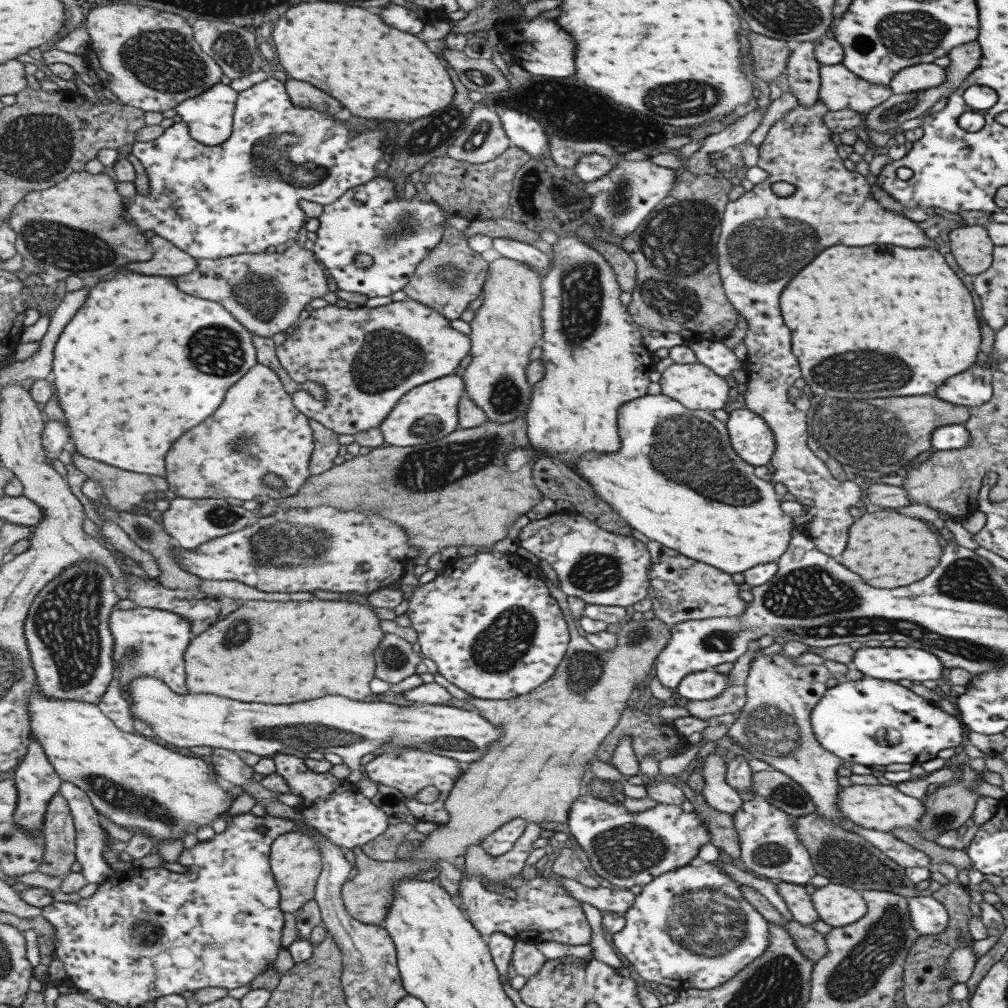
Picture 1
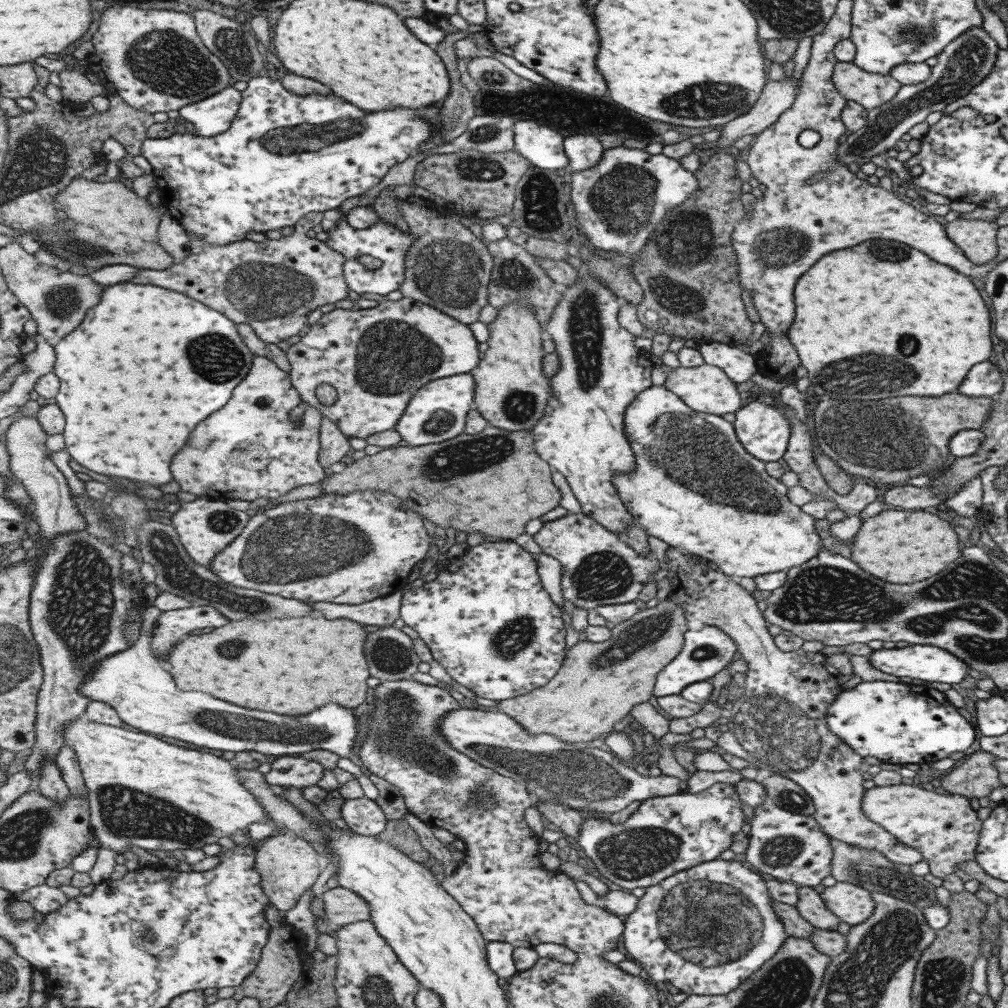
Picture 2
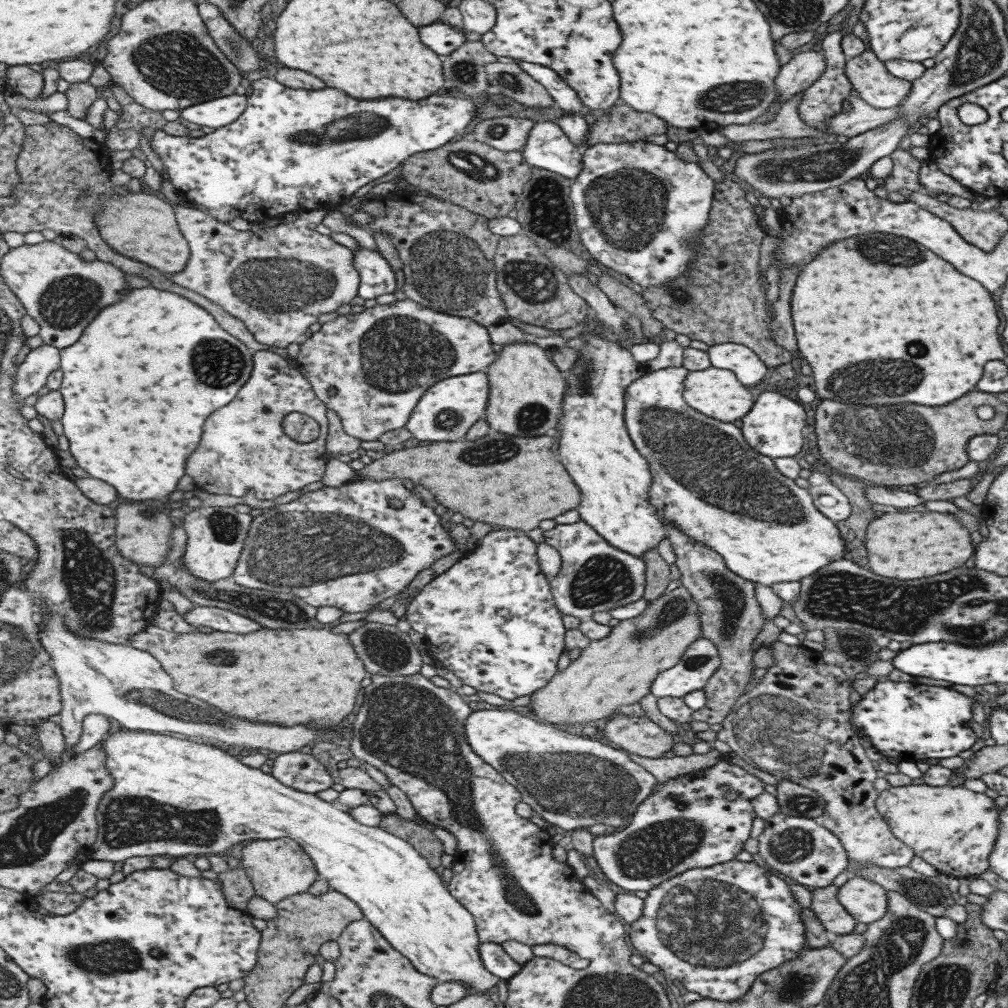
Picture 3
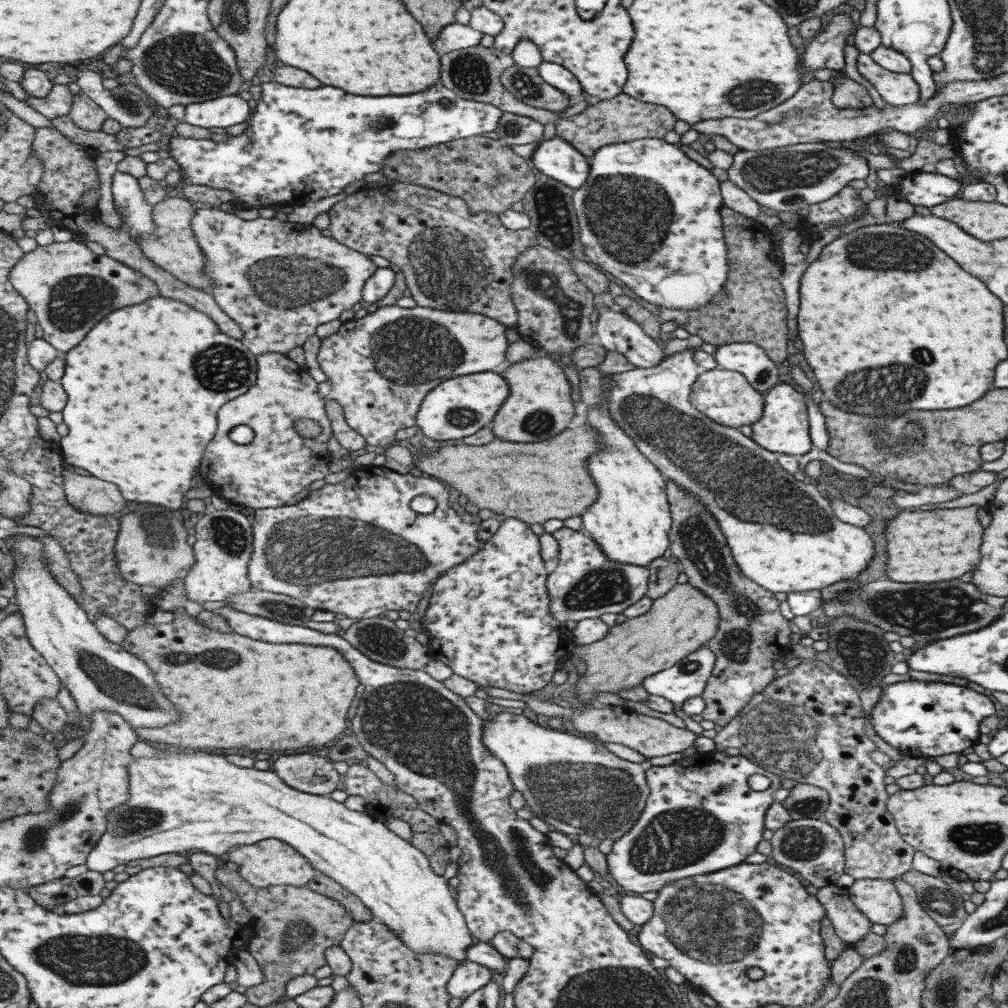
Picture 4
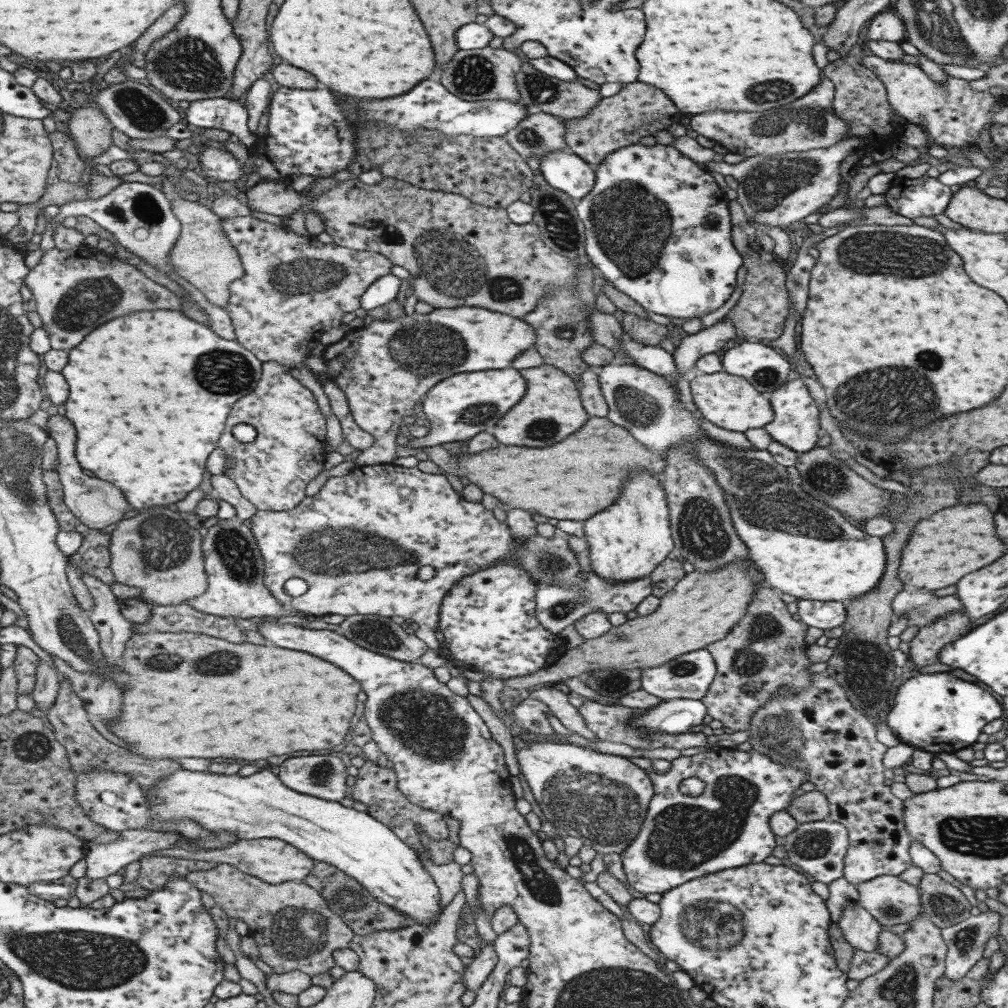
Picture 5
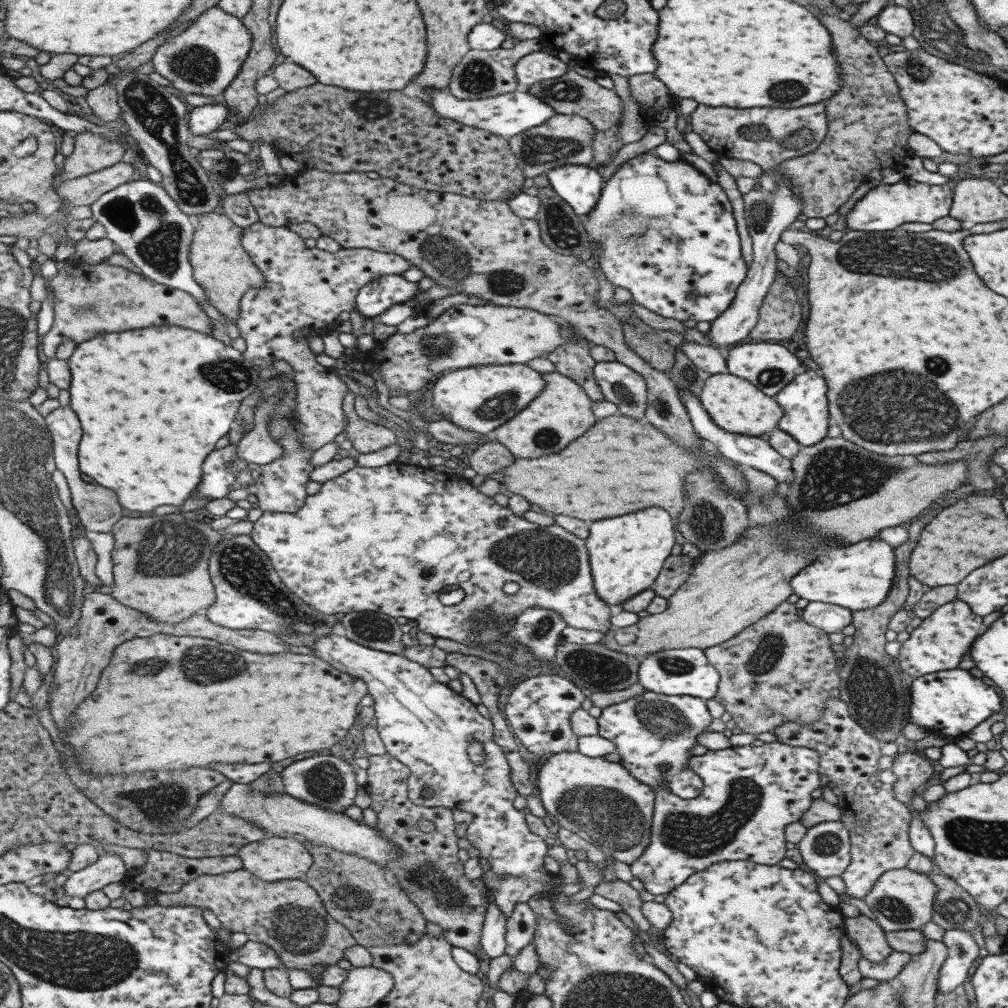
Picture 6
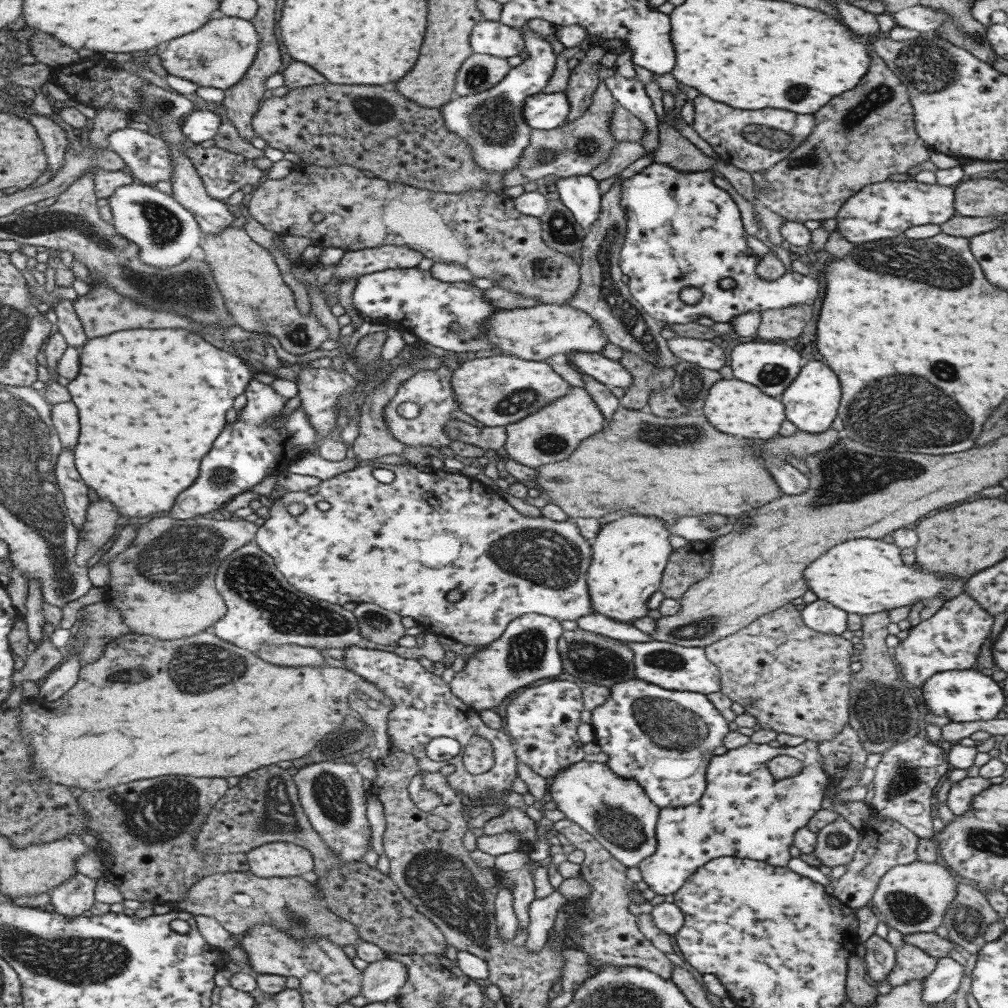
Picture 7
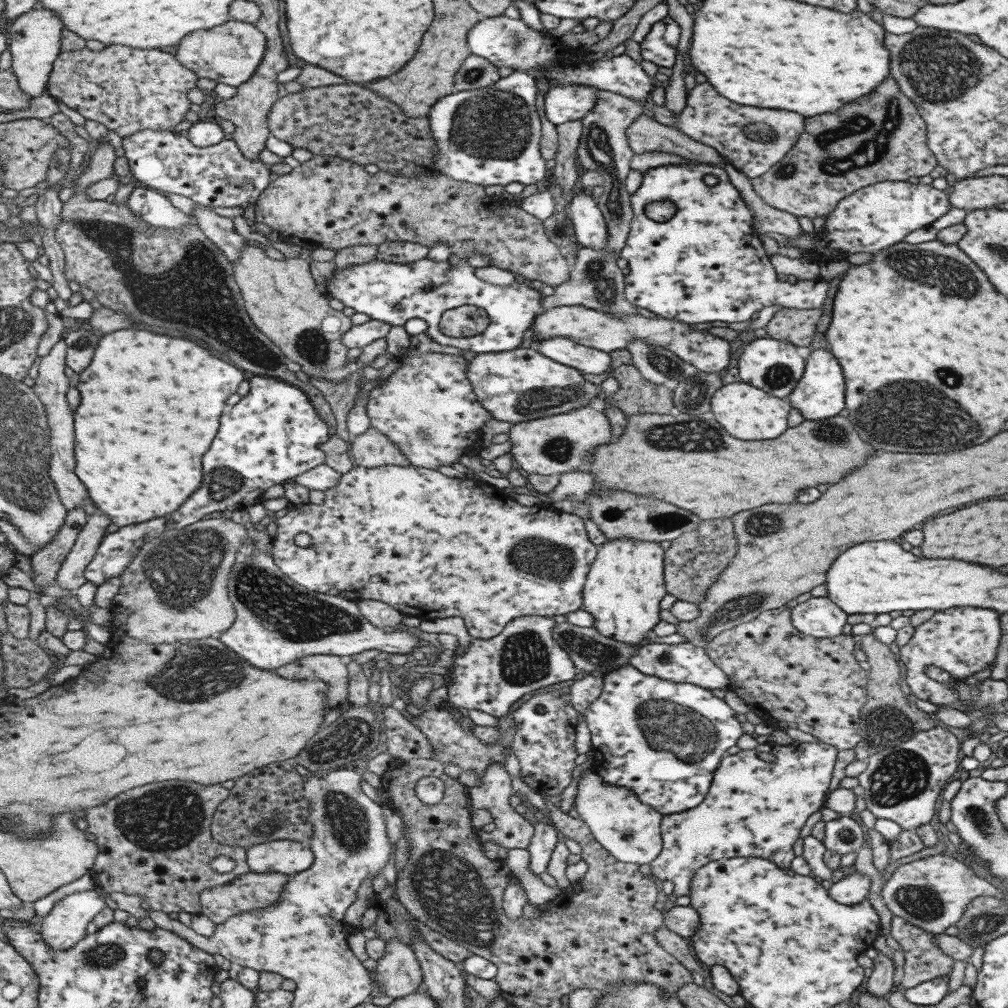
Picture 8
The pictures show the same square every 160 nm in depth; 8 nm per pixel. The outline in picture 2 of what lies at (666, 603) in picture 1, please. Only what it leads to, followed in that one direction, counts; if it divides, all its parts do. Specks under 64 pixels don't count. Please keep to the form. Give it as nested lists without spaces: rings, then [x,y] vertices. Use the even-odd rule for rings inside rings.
[[[674,547],[667,549],[665,556],[667,568],[660,573],[660,576],[666,576],[669,588],[671,588],[670,592],[667,592],[666,599],[672,600],[684,610],[686,622],[695,620],[707,626],[720,628],[734,640],[736,651],[746,662],[744,694],[733,703],[733,708],[727,717],[727,731],[721,733],[717,739],[715,750],[720,754],[730,753],[747,761],[751,768],[757,770],[756,777],[753,779],[757,783],[761,783],[771,774],[777,774],[798,784],[812,800],[815,808],[813,820],[825,836],[859,848],[876,850],[897,864],[909,866],[921,861],[920,852],[900,843],[889,835],[889,832],[869,821],[861,812],[860,800],[865,790],[861,787],[864,761],[861,757],[857,757],[847,745],[842,744],[837,736],[831,735],[825,727],[825,714],[827,714],[829,704],[837,698],[839,692],[843,692],[841,686],[837,685],[837,676],[840,675],[837,669],[829,666],[826,657],[819,652],[806,652],[800,648],[793,652],[783,652],[777,649],[772,636],[767,633],[766,622],[757,609],[755,599],[737,584],[737,579],[725,576],[721,571],[712,569],[707,563],[696,561]]]

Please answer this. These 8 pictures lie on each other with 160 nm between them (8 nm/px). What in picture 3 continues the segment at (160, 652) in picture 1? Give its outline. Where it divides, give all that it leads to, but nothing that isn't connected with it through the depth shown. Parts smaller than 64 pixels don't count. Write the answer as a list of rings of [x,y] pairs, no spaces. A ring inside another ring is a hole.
[[[194,606],[180,616],[193,627],[205,626],[219,632],[245,634],[245,632],[259,630],[259,624],[253,622],[250,618],[210,606]]]

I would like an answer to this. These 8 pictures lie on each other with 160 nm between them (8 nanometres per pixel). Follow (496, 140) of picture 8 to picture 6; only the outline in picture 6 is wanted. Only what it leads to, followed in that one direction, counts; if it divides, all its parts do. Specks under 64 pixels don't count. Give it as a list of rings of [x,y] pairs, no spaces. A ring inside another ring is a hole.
[[[545,49],[522,56],[514,66],[518,90],[527,90],[540,80],[552,79],[567,72],[565,64]]]

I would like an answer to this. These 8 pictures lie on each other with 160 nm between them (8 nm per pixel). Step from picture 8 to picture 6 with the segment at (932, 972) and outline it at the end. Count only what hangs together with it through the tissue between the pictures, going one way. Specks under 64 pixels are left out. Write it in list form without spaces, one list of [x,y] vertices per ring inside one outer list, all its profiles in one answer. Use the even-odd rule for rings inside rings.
[[[891,951],[881,962],[869,962],[860,956],[857,967],[862,976],[859,980],[862,989],[871,989],[878,981],[892,979],[909,960],[911,955],[897,951]]]

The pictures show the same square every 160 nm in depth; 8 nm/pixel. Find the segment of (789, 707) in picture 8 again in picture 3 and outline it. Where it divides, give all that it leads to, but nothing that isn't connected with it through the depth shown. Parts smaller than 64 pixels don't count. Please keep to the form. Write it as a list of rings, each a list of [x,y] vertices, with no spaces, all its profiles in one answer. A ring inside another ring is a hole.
[[[667,524],[665,531],[675,554],[674,564],[679,570],[681,586],[687,589],[697,605],[701,636],[715,644],[720,658],[719,666],[702,689],[705,704],[700,710],[693,711],[691,722],[723,724],[725,716],[732,711],[733,703],[744,695],[745,685],[755,669],[751,665],[754,652],[751,642],[759,634],[764,620],[753,594],[754,585],[750,580],[733,574],[725,566],[721,555],[685,536],[675,524]]]

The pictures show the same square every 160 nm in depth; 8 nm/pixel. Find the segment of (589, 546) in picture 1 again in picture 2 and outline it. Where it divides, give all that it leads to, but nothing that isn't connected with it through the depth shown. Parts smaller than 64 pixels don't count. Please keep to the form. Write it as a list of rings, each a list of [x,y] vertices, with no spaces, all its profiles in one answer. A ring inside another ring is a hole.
[[[569,512],[543,523],[532,538],[543,554],[558,560],[562,597],[580,609],[590,611],[595,606],[633,602],[644,584],[649,582],[649,575],[660,570],[653,552],[636,553],[619,536],[583,513]]]

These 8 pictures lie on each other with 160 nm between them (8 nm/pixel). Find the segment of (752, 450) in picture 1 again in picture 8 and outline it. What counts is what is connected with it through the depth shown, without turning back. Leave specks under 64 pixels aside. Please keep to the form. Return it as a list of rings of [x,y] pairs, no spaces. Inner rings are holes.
[[[815,349],[805,354],[801,378],[786,396],[790,408],[796,408],[804,420],[825,420],[838,415],[844,408],[843,376],[837,360],[825,349]]]

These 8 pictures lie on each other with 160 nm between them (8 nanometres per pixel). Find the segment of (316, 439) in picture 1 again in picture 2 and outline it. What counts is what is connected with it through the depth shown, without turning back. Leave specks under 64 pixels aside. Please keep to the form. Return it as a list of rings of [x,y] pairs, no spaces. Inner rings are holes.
[[[323,418],[323,425],[318,428],[318,463],[323,469],[339,462],[347,454],[350,448],[348,439],[332,420]]]

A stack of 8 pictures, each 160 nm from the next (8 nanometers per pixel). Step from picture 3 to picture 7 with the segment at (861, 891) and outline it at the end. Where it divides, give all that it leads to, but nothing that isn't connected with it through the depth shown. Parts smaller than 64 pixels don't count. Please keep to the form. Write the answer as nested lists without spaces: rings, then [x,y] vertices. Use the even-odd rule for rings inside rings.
[[[915,860],[911,864],[901,864],[885,872],[879,879],[869,904],[888,928],[903,935],[933,932],[942,924],[943,913],[955,896],[956,884],[961,881],[944,864]]]

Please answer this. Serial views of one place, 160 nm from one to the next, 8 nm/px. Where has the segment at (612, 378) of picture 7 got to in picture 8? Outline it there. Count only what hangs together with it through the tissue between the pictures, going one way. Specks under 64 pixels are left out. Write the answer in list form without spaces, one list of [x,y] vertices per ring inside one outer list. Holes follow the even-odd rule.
[[[561,337],[537,341],[532,347],[551,360],[576,368],[582,374],[603,374],[614,367],[608,353],[577,345]]]

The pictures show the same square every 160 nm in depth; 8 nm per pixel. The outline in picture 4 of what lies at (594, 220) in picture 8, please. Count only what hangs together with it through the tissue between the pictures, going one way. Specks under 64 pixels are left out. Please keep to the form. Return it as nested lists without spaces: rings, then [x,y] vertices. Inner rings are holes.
[[[557,135],[539,142],[529,161],[533,169],[573,190],[579,188],[589,174],[589,158]]]

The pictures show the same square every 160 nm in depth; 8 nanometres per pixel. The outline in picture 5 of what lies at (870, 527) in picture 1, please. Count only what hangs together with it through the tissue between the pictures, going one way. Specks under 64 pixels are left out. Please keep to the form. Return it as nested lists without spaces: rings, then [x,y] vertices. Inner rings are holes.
[[[957,503],[957,506],[937,510],[925,520],[919,520],[903,546],[903,568],[897,568],[897,578],[903,584],[935,591],[951,586],[961,576],[993,562],[997,556],[1005,553],[1001,552],[1001,544],[993,532],[993,515],[982,503]]]

